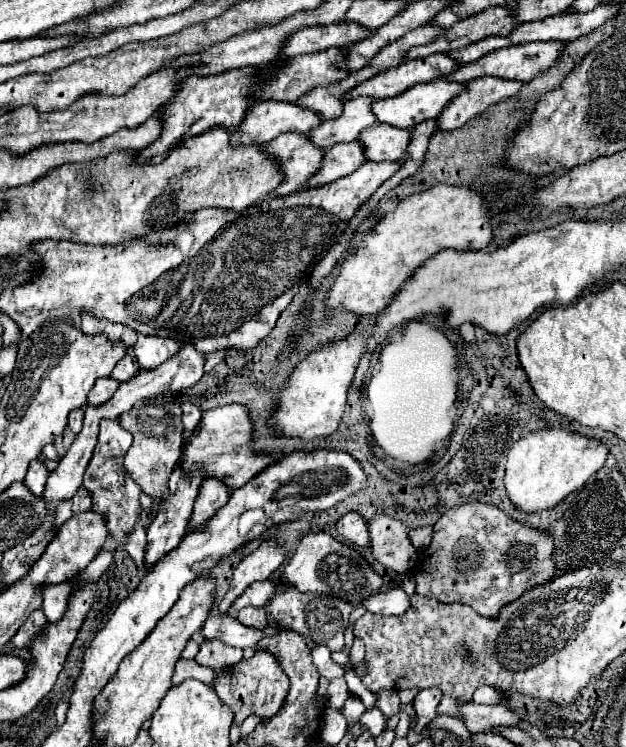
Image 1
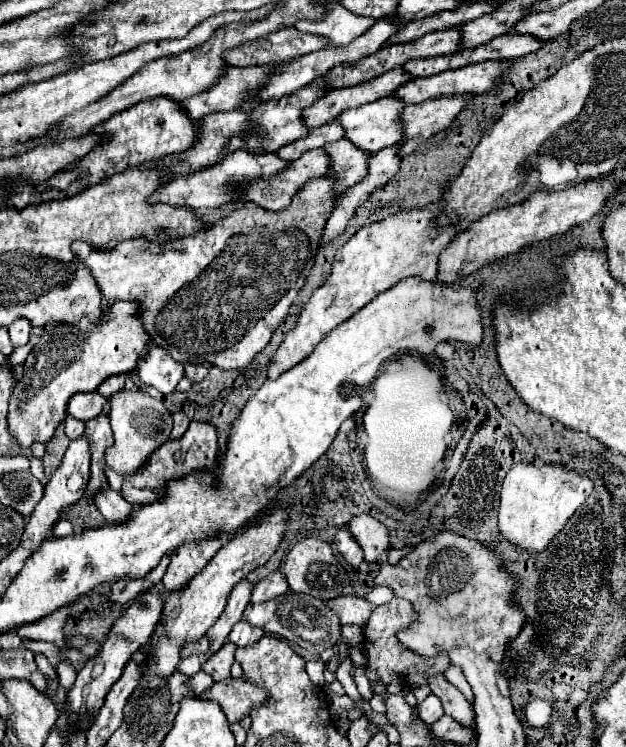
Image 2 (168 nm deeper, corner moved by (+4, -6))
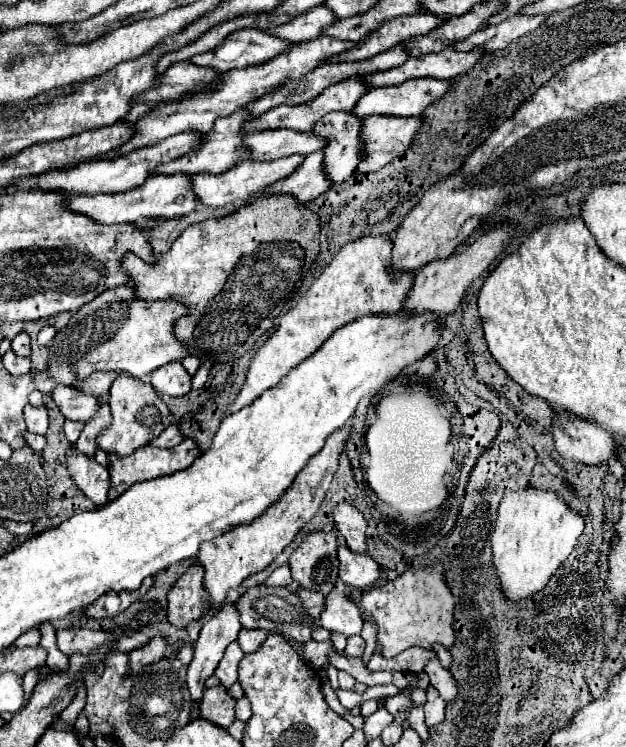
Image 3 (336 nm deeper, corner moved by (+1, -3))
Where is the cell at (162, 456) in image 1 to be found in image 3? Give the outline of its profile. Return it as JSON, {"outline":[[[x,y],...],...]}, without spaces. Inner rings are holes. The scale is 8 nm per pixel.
{"outline":[[[120,375],[110,387],[110,409],[112,409],[112,425],[98,435],[98,447],[108,455],[126,457],[140,447],[150,445],[166,427],[170,419],[170,411],[160,395],[152,389],[152,385],[142,383],[140,379]]]}

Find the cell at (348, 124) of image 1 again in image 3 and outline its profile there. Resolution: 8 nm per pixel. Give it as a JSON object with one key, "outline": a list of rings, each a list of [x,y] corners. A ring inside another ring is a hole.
{"outline":[[[264,129],[264,131],[248,133],[244,143],[250,147],[252,159],[274,161],[274,159],[290,157],[294,153],[310,155],[318,149],[324,149],[328,145],[328,139],[312,131],[302,133],[292,129]]]}

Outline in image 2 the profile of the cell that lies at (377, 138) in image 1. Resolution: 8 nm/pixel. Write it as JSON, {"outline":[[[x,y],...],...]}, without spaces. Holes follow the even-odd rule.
{"outline":[[[347,138],[327,144],[323,146],[323,150],[331,160],[329,172],[337,178],[333,184],[333,192],[341,192],[343,188],[347,190],[351,184],[357,184],[367,174],[367,162],[371,156],[355,148]]]}

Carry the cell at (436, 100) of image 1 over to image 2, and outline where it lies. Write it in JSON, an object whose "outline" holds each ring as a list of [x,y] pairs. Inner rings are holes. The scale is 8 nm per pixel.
{"outline":[[[393,96],[341,112],[337,118],[345,128],[345,138],[363,152],[375,154],[381,148],[399,144],[401,110],[405,104]]]}

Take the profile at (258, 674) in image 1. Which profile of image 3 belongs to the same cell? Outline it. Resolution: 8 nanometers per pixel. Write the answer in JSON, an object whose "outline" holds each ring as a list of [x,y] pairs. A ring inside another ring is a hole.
{"outline":[[[222,685],[206,689],[200,701],[200,715],[220,727],[230,727],[236,721],[236,699]]]}

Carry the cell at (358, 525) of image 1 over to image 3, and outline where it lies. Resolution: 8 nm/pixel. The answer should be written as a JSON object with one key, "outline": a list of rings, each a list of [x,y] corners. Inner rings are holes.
{"outline":[[[346,543],[338,547],[338,559],[340,559],[340,579],[346,585],[364,589],[372,587],[380,579],[378,563],[370,555],[352,553]]]}

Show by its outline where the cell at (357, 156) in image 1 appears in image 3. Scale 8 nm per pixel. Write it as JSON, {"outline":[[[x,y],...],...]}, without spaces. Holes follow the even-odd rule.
{"outline":[[[290,155],[284,159],[276,159],[276,161],[252,161],[252,159],[248,159],[248,161],[242,161],[240,165],[232,167],[228,173],[220,173],[220,175],[198,173],[198,175],[194,175],[194,179],[192,179],[194,193],[208,207],[224,207],[226,203],[232,203],[232,201],[248,203],[252,199],[252,195],[266,191],[274,183],[290,177],[302,163],[304,163],[304,155]]]}

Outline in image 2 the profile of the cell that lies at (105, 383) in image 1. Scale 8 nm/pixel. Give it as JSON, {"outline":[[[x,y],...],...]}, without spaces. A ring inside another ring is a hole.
{"outline":[[[77,392],[75,396],[71,396],[67,404],[67,414],[87,422],[99,416],[105,410],[105,404],[107,404],[107,398],[101,396],[99,392]]]}

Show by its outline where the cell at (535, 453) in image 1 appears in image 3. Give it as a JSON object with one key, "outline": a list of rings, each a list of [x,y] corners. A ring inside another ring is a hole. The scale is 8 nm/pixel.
{"outline":[[[536,487],[506,491],[492,533],[494,565],[506,597],[524,601],[544,589],[558,565],[572,553],[582,531],[584,513],[572,509],[558,491]]]}

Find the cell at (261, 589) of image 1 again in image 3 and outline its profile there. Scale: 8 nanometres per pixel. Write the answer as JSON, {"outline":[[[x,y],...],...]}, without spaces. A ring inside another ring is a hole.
{"outline":[[[288,565],[276,567],[276,569],[270,573],[270,577],[266,579],[266,585],[270,585],[270,587],[286,587],[286,585],[290,585],[290,583],[292,583],[292,577],[290,577]]]}

